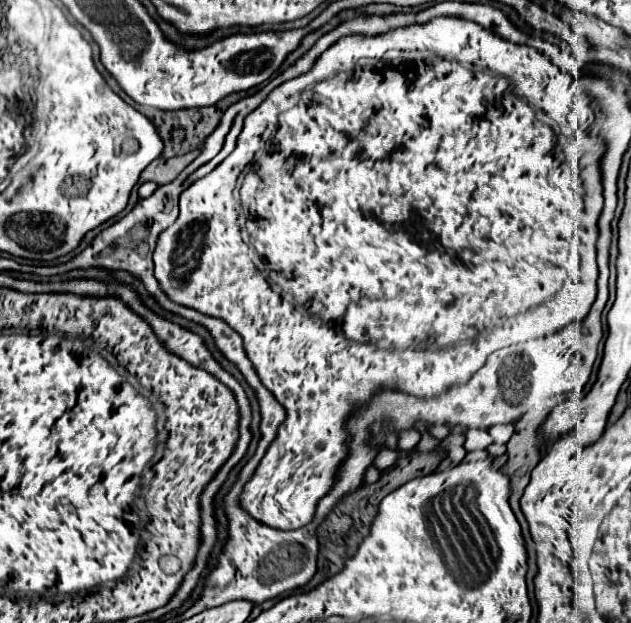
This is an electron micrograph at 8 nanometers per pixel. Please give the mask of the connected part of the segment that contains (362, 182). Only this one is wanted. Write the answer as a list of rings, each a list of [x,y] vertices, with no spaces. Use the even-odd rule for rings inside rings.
[[[438,17],[438,19],[432,19],[432,21],[428,21],[428,25],[418,25],[418,27],[404,27],[404,29],[396,29],[396,31],[394,31],[394,33],[388,33],[388,35],[382,35],[382,37],[356,37],[356,35],[350,35],[350,37],[344,37],[344,39],[340,39],[340,41],[338,41],[338,43],[334,43],[334,45],[332,45],[332,47],[330,47],[330,49],[328,49],[328,51],[326,51],[326,53],[324,53],[324,55],[322,55],[322,57],[320,57],[320,59],[318,59],[318,61],[316,61],[316,67],[312,67],[312,71],[310,71],[310,73],[308,73],[308,75],[302,75],[302,77],[300,77],[300,79],[292,79],[292,81],[286,81],[286,83],[284,83],[284,85],[280,85],[280,87],[276,87],[276,89],[274,89],[274,91],[272,91],[272,93],[270,93],[270,95],[268,95],[268,99],[266,99],[266,101],[264,101],[264,103],[262,103],[262,105],[260,105],[260,107],[258,107],[258,109],[256,109],[256,111],[252,111],[252,113],[250,113],[250,115],[248,115],[248,117],[246,117],[246,118],[245,118],[245,120],[244,120],[244,126],[243,126],[243,129],[242,129],[242,131],[241,131],[241,133],[240,133],[240,135],[239,135],[239,136],[238,136],[238,139],[237,139],[237,143],[236,143],[236,149],[234,149],[234,151],[232,151],[232,153],[230,153],[230,155],[228,155],[228,157],[226,157],[226,159],[224,159],[224,161],[222,161],[222,163],[220,163],[220,165],[218,165],[218,167],[216,167],[216,169],[214,169],[214,171],[212,171],[212,173],[210,173],[210,175],[206,175],[206,177],[204,177],[204,179],[198,179],[198,181],[196,181],[196,183],[194,183],[194,185],[190,185],[190,187],[188,187],[188,189],[186,189],[186,191],[184,191],[184,193],[182,193],[182,195],[180,195],[180,217],[178,217],[178,219],[176,219],[176,223],[174,223],[174,225],[172,225],[172,227],[168,227],[168,229],[166,229],[166,231],[164,231],[164,233],[162,233],[162,235],[160,235],[160,239],[158,239],[158,247],[156,247],[156,251],[154,251],[154,277],[156,277],[156,281],[158,281],[158,285],[160,285],[160,289],[162,289],[162,291],[164,291],[164,293],[166,293],[166,295],[168,295],[168,299],[172,299],[172,301],[174,301],[174,303],[178,303],[178,305],[184,305],[184,307],[190,307],[190,309],[194,309],[194,311],[198,311],[198,313],[202,313],[202,315],[210,315],[210,317],[216,317],[216,319],[222,319],[222,321],[224,321],[224,323],[226,323],[226,325],[228,325],[228,327],[232,327],[232,329],[234,329],[234,333],[236,333],[236,335],[240,335],[240,343],[242,343],[242,347],[243,347],[243,341],[244,341],[244,359],[246,359],[246,363],[244,363],[244,365],[242,365],[242,371],[240,371],[240,373],[242,373],[242,375],[244,375],[244,379],[246,379],[246,383],[248,383],[248,385],[250,385],[250,387],[252,387],[252,389],[254,389],[254,393],[256,393],[256,399],[258,399],[258,405],[260,405],[260,417],[262,417],[262,421],[260,421],[260,433],[262,433],[262,437],[260,437],[260,441],[258,441],[258,447],[256,447],[256,451],[266,451],[266,449],[268,449],[268,451],[266,451],[266,455],[264,455],[264,457],[262,457],[262,461],[260,461],[260,463],[258,463],[258,467],[252,467],[252,463],[248,463],[248,467],[242,467],[242,469],[240,469],[240,475],[238,475],[238,479],[236,479],[236,481],[234,481],[234,485],[232,485],[232,487],[230,487],[230,489],[228,489],[228,493],[226,493],[226,495],[224,495],[224,497],[222,497],[222,507],[224,507],[224,511],[226,511],[226,517],[228,517],[228,541],[226,541],[226,545],[224,545],[224,549],[222,549],[222,551],[224,551],[224,553],[226,553],[226,555],[228,555],[228,557],[262,557],[262,559],[264,559],[264,555],[268,555],[268,553],[270,553],[270,551],[272,551],[272,549],[276,549],[276,547],[278,547],[278,539],[280,539],[280,535],[278,535],[278,533],[276,533],[276,531],[272,531],[272,529],[280,529],[280,531],[290,531],[290,529],[300,529],[300,527],[304,527],[304,525],[306,525],[306,523],[310,523],[310,521],[312,521],[312,515],[314,515],[314,509],[316,509],[316,512],[315,512],[315,515],[314,515],[314,518],[313,518],[313,519],[316,519],[316,513],[320,513],[320,497],[322,497],[322,495],[326,495],[326,491],[328,491],[328,489],[330,489],[330,485],[332,485],[332,479],[334,479],[334,473],[336,473],[336,467],[338,467],[338,461],[340,461],[340,459],[344,459],[344,458],[345,458],[345,457],[346,457],[346,455],[347,455],[347,447],[346,447],[346,446],[345,446],[345,445],[346,445],[346,444],[347,444],[347,442],[348,442],[348,441],[349,441],[349,438],[350,438],[350,434],[349,434],[349,432],[348,432],[348,429],[347,429],[347,426],[346,426],[346,424],[344,424],[344,423],[345,423],[345,421],[347,421],[347,424],[348,424],[348,427],[349,427],[349,431],[350,431],[350,433],[351,433],[351,441],[350,441],[350,442],[349,442],[349,443],[348,443],[348,455],[350,455],[350,453],[352,453],[352,447],[354,447],[354,443],[356,443],[356,445],[368,445],[368,447],[378,447],[378,446],[372,446],[372,445],[370,445],[370,446],[369,446],[369,444],[368,444],[368,443],[369,443],[369,440],[370,440],[370,436],[371,436],[371,434],[372,434],[372,432],[371,432],[371,431],[370,431],[370,429],[371,429],[371,427],[372,427],[372,425],[373,425],[373,424],[375,424],[375,423],[376,423],[376,422],[379,422],[379,421],[376,421],[376,417],[378,417],[378,415],[374,415],[374,413],[372,413],[372,409],[376,409],[376,411],[378,411],[378,409],[380,409],[380,407],[382,407],[382,405],[386,405],[386,401],[388,401],[388,399],[386,399],[386,393],[384,393],[384,391],[382,391],[382,392],[381,392],[381,393],[380,393],[380,394],[379,394],[379,395],[374,395],[374,393],[378,393],[378,389],[376,389],[376,387],[380,387],[380,385],[382,385],[382,387],[400,387],[400,389],[402,389],[402,387],[404,387],[404,391],[406,391],[406,393],[412,393],[412,395],[416,395],[416,397],[434,397],[434,395],[440,395],[440,393],[444,393],[444,391],[446,391],[446,389],[448,389],[448,387],[450,387],[450,385],[456,385],[456,383],[464,383],[464,381],[468,381],[468,379],[470,379],[470,377],[472,377],[472,375],[474,375],[474,373],[476,373],[476,371],[478,371],[478,369],[480,369],[480,367],[482,367],[482,365],[484,365],[484,363],[486,363],[486,357],[488,357],[488,355],[490,355],[490,353],[492,353],[492,351],[498,351],[498,349],[500,349],[500,347],[506,347],[506,345],[512,345],[512,343],[522,343],[522,341],[528,341],[528,339],[538,339],[538,337],[546,337],[546,335],[552,335],[552,333],[556,333],[556,331],[560,331],[560,329],[562,329],[562,327],[564,327],[564,325],[566,325],[566,323],[568,323],[568,321],[580,321],[580,319],[582,319],[582,317],[584,317],[584,315],[588,315],[588,311],[590,311],[590,307],[592,307],[592,303],[594,303],[594,299],[596,299],[596,295],[597,295],[597,279],[598,279],[598,267],[597,267],[597,262],[596,262],[596,242],[597,242],[597,239],[598,239],[598,234],[599,234],[599,230],[598,230],[598,219],[599,219],[599,217],[600,217],[600,211],[602,211],[602,203],[604,203],[604,199],[602,199],[602,183],[600,183],[600,157],[602,157],[602,151],[604,151],[604,147],[602,147],[602,141],[601,141],[601,139],[599,139],[599,138],[598,138],[598,137],[595,137],[595,136],[592,136],[592,135],[591,135],[591,134],[589,134],[589,133],[588,133],[588,132],[587,132],[587,131],[586,131],[586,130],[585,130],[585,127],[583,127],[583,128],[578,128],[578,129],[579,129],[579,130],[578,130],[578,132],[579,132],[579,133],[580,133],[580,146],[579,146],[579,145],[576,145],[576,146],[575,146],[575,145],[574,145],[574,143],[573,143],[573,142],[574,142],[574,138],[572,138],[572,136],[574,136],[574,129],[573,129],[573,127],[572,127],[572,126],[574,126],[574,125],[572,125],[572,124],[569,124],[569,123],[568,123],[568,119],[567,119],[567,114],[568,114],[568,113],[569,113],[569,112],[571,112],[571,113],[572,113],[572,114],[573,114],[573,115],[574,115],[574,116],[573,116],[573,118],[574,118],[574,119],[577,119],[577,116],[584,116],[584,112],[588,112],[588,114],[589,114],[589,116],[590,116],[590,117],[591,117],[591,121],[592,121],[592,120],[593,120],[593,119],[594,119],[594,113],[595,113],[595,111],[594,111],[594,104],[593,104],[593,102],[592,102],[592,101],[591,101],[591,100],[586,100],[586,102],[585,102],[585,107],[577,107],[577,98],[575,98],[575,97],[576,97],[576,95],[575,95],[575,93],[574,93],[574,92],[572,92],[572,91],[571,91],[571,90],[569,90],[569,88],[570,88],[570,85],[572,85],[572,79],[570,79],[570,75],[566,75],[566,73],[562,73],[562,75],[558,75],[558,73],[556,73],[556,67],[554,67],[554,65],[552,65],[552,63],[550,63],[550,61],[548,61],[548,58],[547,58],[547,57],[546,57],[546,56],[545,56],[545,55],[543,55],[543,54],[542,54],[542,53],[540,53],[540,52],[539,52],[539,51],[536,51],[536,49],[532,49],[532,47],[520,47],[520,45],[514,45],[514,43],[508,43],[508,41],[504,41],[504,39],[500,39],[500,37],[498,37],[498,35],[496,35],[496,39],[492,39],[492,33],[490,33],[490,31],[484,31],[484,27],[478,27],[478,25],[476,25],[476,23],[468,23],[468,21],[464,21],[464,19],[456,19],[456,17]],[[486,73],[498,73],[498,75],[500,75],[500,77],[504,77],[504,79],[508,79],[508,83],[510,83],[510,89],[512,89],[512,91],[508,91],[508,83],[504,83],[504,79],[500,79],[500,77],[492,77],[492,75],[486,75]],[[404,163],[416,163],[416,167],[420,167],[420,171],[424,171],[424,167],[432,167],[432,183],[416,183],[416,179],[412,179],[412,183],[408,183],[408,199],[404,199]],[[240,175],[244,175],[244,179],[242,179],[242,185],[240,185],[240,201],[238,201],[238,203],[240,203],[240,207],[230,207],[230,205],[228,205],[228,203],[234,203],[234,197],[232,197],[232,191],[234,191],[234,187],[236,187],[236,181],[238,181],[238,177],[240,177]],[[242,239],[244,239],[244,243],[248,243],[248,247],[252,247],[252,251],[256,251],[256,255],[258,255],[258,267],[260,267],[260,271],[264,271],[264,279],[268,279],[268,283],[272,283],[272,291],[260,291],[260,287],[262,287],[262,283],[258,283],[258,267],[256,267],[256,255],[244,255],[244,247],[242,247],[242,245],[240,245],[240,241],[242,241]],[[344,267],[380,267],[380,271],[368,271],[368,275],[360,275],[360,279],[356,279],[356,287],[348,287],[348,271],[344,271]],[[276,291],[280,291],[280,293],[290,293],[290,295],[288,295],[288,303],[284,303],[284,299],[280,299],[280,295],[276,295]],[[300,291],[304,291],[304,299],[308,299],[308,301],[312,301],[312,303],[308,303],[308,301],[298,301],[298,299],[296,299],[296,297],[294,297],[294,295],[300,295]],[[320,303],[324,303],[324,307],[328,307],[328,311],[324,311],[324,319],[328,319],[328,323],[332,323],[332,327],[328,327],[328,323],[320,323],[320,319],[316,319],[316,311],[312,311],[312,307],[320,307]],[[370,395],[374,395],[374,398],[373,398],[373,399],[372,399],[372,400],[370,400],[370,401],[369,401],[369,402],[368,402],[368,403],[367,403],[367,404],[366,404],[366,405],[364,405],[364,406],[361,406],[361,407],[358,407],[358,409],[357,409],[357,410],[356,410],[356,411],[355,411],[355,413],[354,413],[354,414],[353,414],[353,415],[352,415],[352,416],[351,416],[351,417],[350,417],[350,418],[349,418],[349,419],[346,419],[346,417],[348,417],[348,415],[350,415],[350,411],[352,411],[352,409],[354,409],[354,407],[356,407],[356,405],[360,405],[360,403],[364,403],[364,401],[366,401],[366,399],[368,399],[368,397],[370,397]],[[304,421],[312,421],[312,431],[308,431],[308,429],[306,429],[306,425],[304,425]],[[238,493],[240,493],[240,497],[238,497],[238,503],[240,503],[240,507],[242,507],[242,509],[244,509],[244,511],[246,511],[246,513],[248,513],[248,515],[250,515],[250,517],[252,517],[252,519],[256,519],[256,521],[258,521],[258,523],[264,523],[264,525],[268,525],[268,527],[264,527],[264,525],[246,525],[246,523],[256,523],[256,521],[252,521],[252,519],[248,519],[248,517],[246,517],[246,515],[244,515],[244,511],[240,511],[240,507],[238,507],[238,505],[236,505],[236,495],[238,495]]]

